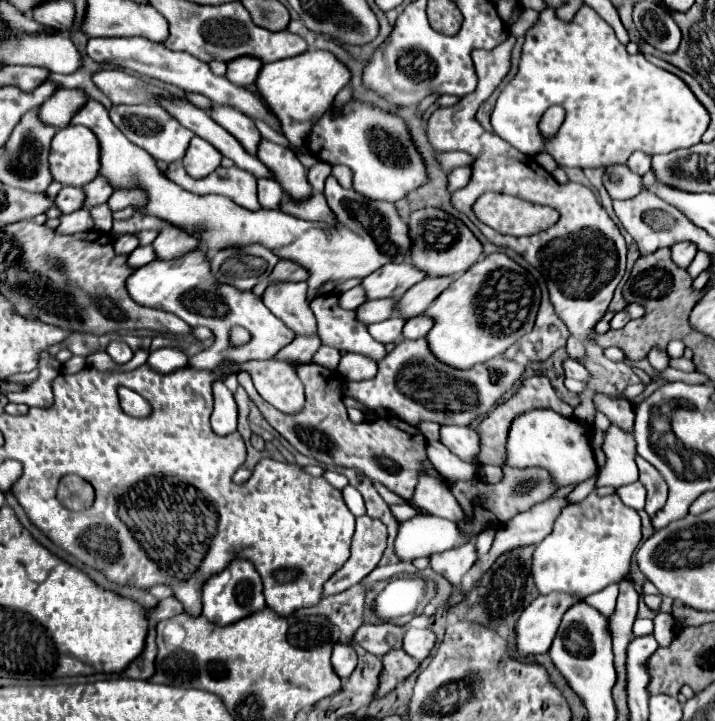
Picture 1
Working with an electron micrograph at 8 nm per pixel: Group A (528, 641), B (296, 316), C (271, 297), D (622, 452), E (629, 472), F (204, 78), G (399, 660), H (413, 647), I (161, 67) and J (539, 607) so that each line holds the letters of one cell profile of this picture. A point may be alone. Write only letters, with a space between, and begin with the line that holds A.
A J
B C
D E
F I
G
H

